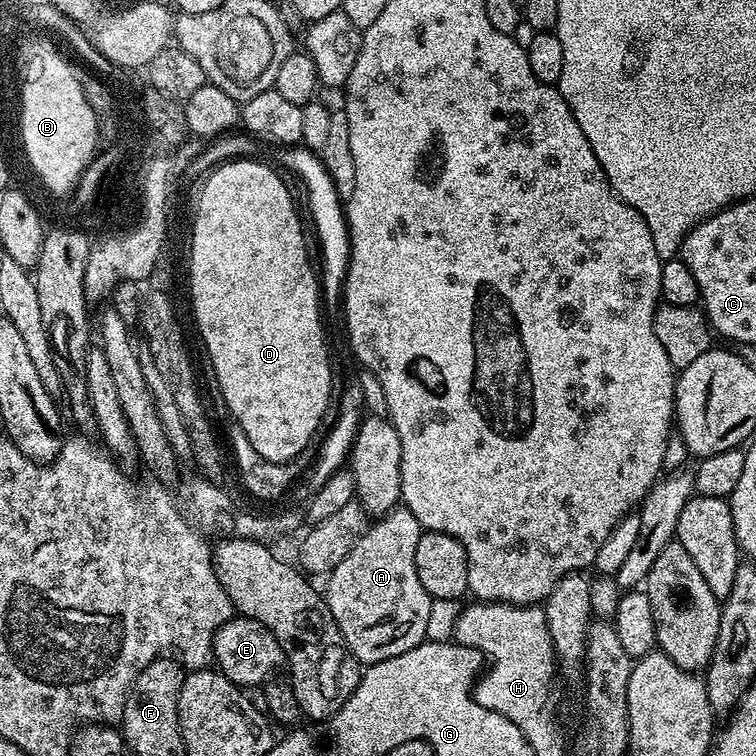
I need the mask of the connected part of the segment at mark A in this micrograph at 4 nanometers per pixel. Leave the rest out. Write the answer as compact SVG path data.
M397 506L373 524L373 528L363 529L346 558L326 580L328 608L338 622L346 646L364 666L406 654L406 650L425 643L434 607L414 562L422 531L418 518L408 508Z

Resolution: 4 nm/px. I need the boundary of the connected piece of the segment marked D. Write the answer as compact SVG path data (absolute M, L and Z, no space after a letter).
M256 158L229 159L223 171L210 171L203 181L204 191L194 204L196 217L192 220L192 261L188 264L188 276L192 279L192 312L196 315L196 328L204 339L204 348L212 359L220 392L234 416L233 421L246 434L254 450L266 461L291 463L312 443L312 436L321 424L332 394L332 368L330 354L324 345L324 328L320 325L322 288L318 283L318 272L308 261L308 248L304 245L304 232L300 229L300 216L292 205L292 196L280 176L268 164L259 164Z

